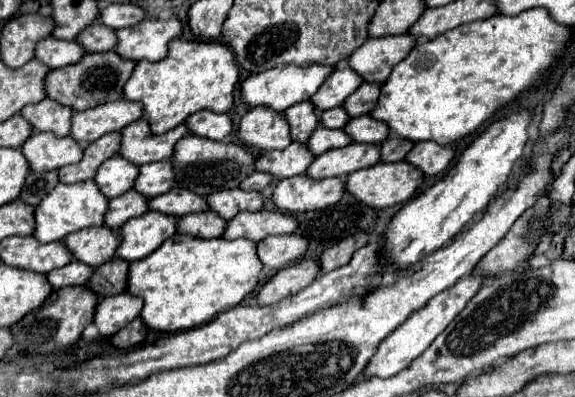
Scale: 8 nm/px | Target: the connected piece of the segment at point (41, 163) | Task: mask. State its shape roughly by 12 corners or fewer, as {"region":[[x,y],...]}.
{"region":[[34,133],[22,147],[32,171],[76,163],[74,137]]}

